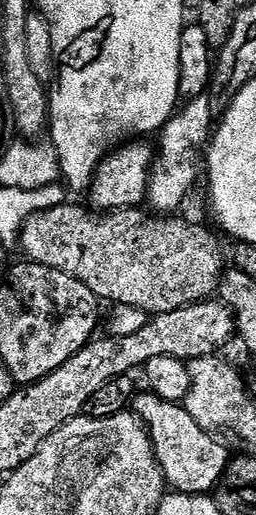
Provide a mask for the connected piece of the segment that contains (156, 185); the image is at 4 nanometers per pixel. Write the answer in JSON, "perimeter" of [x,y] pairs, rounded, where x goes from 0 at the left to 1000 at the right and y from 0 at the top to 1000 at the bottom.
{"perimeter":[[[797,186],[734,192],[629,247],[621,254],[629,285],[617,282],[605,291],[598,326],[582,334],[582,375],[574,379],[578,398],[590,396],[613,406],[602,410],[703,410],[707,390],[734,381],[738,367],[770,353],[770,291],[805,289],[836,237],[824,202],[813,188]]]}

